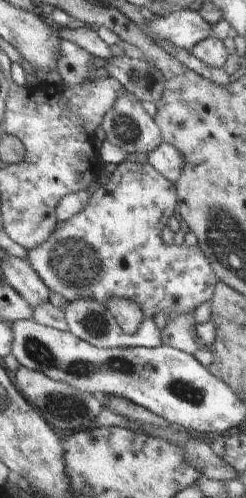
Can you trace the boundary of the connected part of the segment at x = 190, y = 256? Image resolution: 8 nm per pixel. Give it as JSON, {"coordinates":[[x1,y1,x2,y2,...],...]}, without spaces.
{"coordinates":[[122,161,117,165,116,169,112,171,109,180,100,184,100,187,90,195,85,207,78,211,76,215,72,215,72,217,65,221,56,221,56,226,51,236,43,243,36,245,35,249,28,250,26,259,36,271,36,276,43,282,43,285,50,290,51,293,60,295,67,303,79,300,93,300,107,309,107,304,110,299,127,300,139,308,142,317,148,317,148,319,151,319,157,313,161,313,164,315,164,318,168,319,170,315,180,316,181,314,192,312,199,305,202,305,202,303,211,301,213,297,213,288,218,280,211,271,207,258,204,257,197,245,185,246,184,243,181,245,174,245,173,243,171,245,164,245,164,243,162,243,159,232,167,225,167,220,173,215,173,207,176,204,177,198,173,185,164,179,162,175,159,175,148,163,136,164]]}

